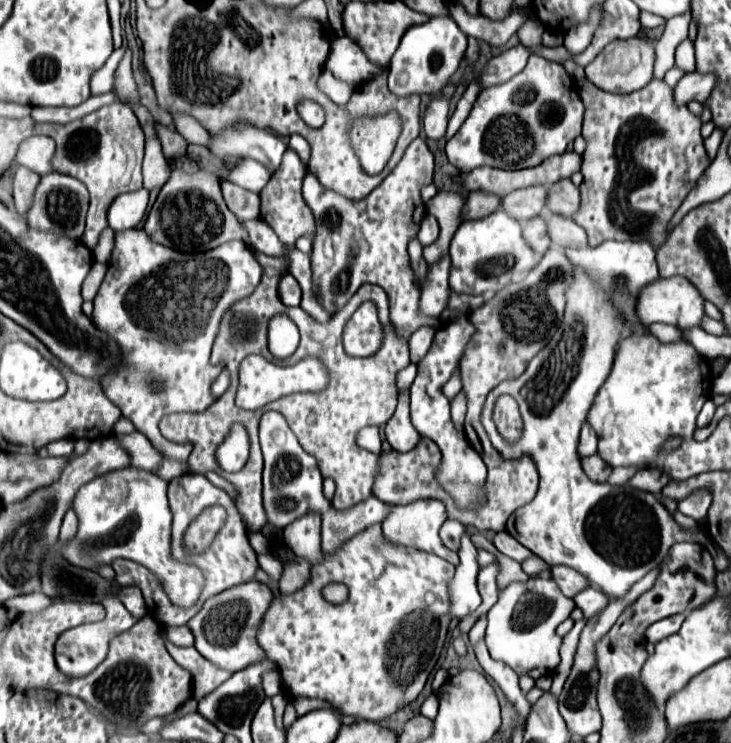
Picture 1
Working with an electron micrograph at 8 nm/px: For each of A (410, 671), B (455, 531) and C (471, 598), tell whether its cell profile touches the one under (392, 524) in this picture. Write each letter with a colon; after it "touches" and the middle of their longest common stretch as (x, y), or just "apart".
A: touches (415, 548)
B: touches (442, 539)
C: touches (458, 558)

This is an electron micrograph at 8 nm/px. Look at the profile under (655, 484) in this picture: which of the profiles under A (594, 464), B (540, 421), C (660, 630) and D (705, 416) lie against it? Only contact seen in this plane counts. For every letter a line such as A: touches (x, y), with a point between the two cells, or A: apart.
A: apart
B: touches (644, 490)
C: apart
D: apart

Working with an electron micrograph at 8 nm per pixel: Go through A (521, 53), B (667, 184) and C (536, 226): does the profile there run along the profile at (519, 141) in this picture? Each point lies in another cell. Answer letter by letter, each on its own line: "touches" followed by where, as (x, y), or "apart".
A: touches (507, 80)
B: touches (584, 108)
C: apart

